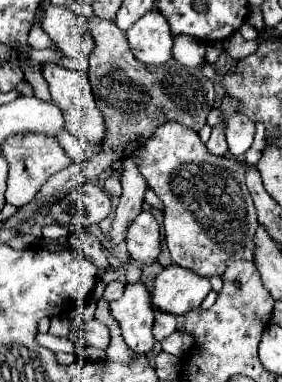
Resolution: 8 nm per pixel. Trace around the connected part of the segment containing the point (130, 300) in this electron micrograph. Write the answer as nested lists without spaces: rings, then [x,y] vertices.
[[[127,283],[123,297],[109,303],[111,315],[117,319],[125,343],[135,353],[151,351],[153,339],[153,307],[149,303],[147,287],[139,283]]]

